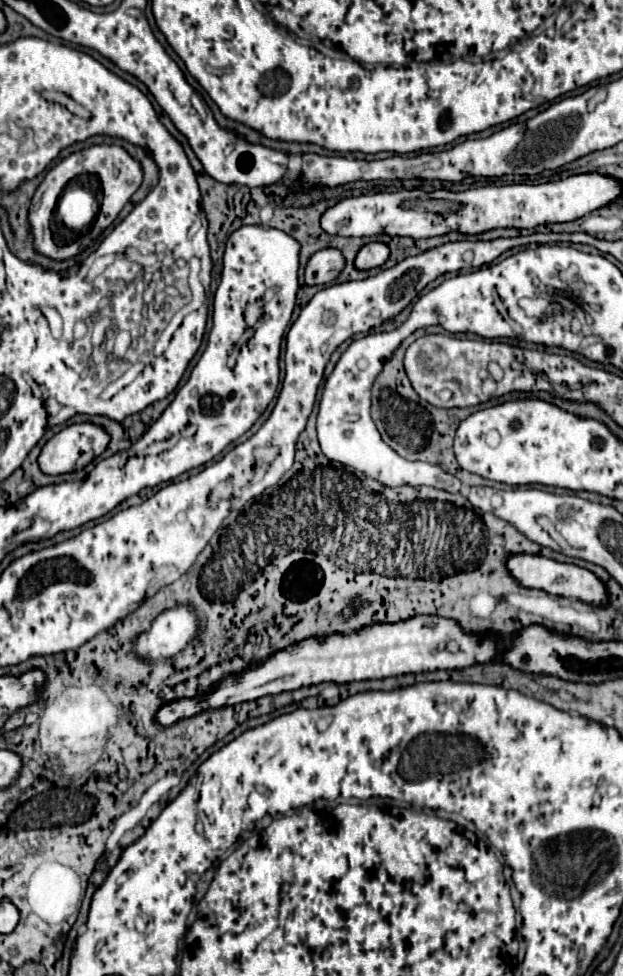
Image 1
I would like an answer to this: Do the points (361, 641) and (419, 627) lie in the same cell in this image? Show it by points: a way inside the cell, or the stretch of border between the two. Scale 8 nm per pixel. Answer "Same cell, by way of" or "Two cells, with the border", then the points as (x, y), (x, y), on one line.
Same cell, by way of (390, 638)

